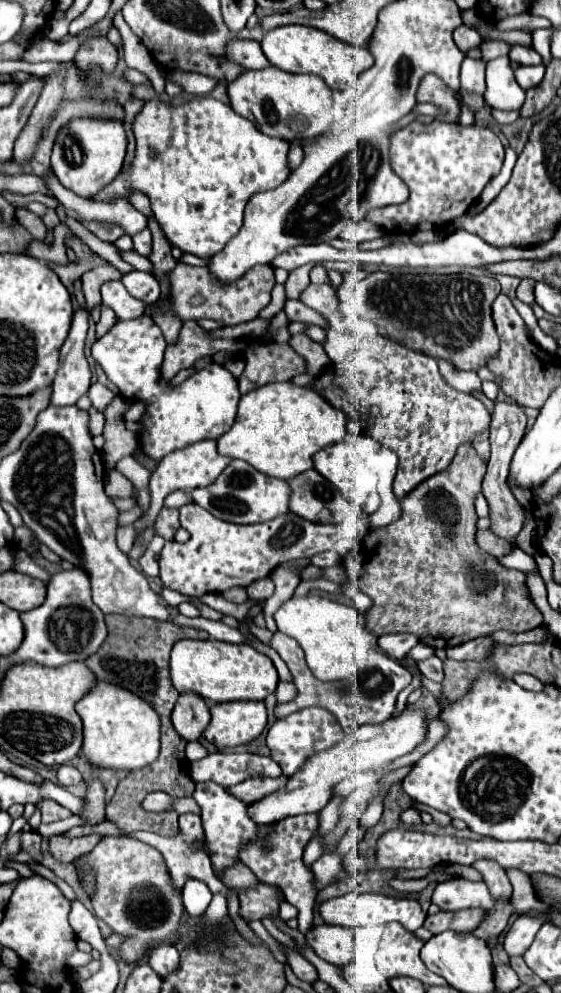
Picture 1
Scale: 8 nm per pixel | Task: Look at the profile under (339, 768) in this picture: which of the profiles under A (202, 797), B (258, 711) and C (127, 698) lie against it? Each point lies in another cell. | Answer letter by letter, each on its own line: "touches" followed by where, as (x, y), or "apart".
A: touches (249, 816)
B: apart
C: apart

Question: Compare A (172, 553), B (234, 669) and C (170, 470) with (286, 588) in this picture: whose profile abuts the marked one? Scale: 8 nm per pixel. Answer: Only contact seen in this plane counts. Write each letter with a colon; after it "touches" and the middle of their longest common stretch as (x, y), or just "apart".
A: touches (289, 560)
B: apart
C: apart

